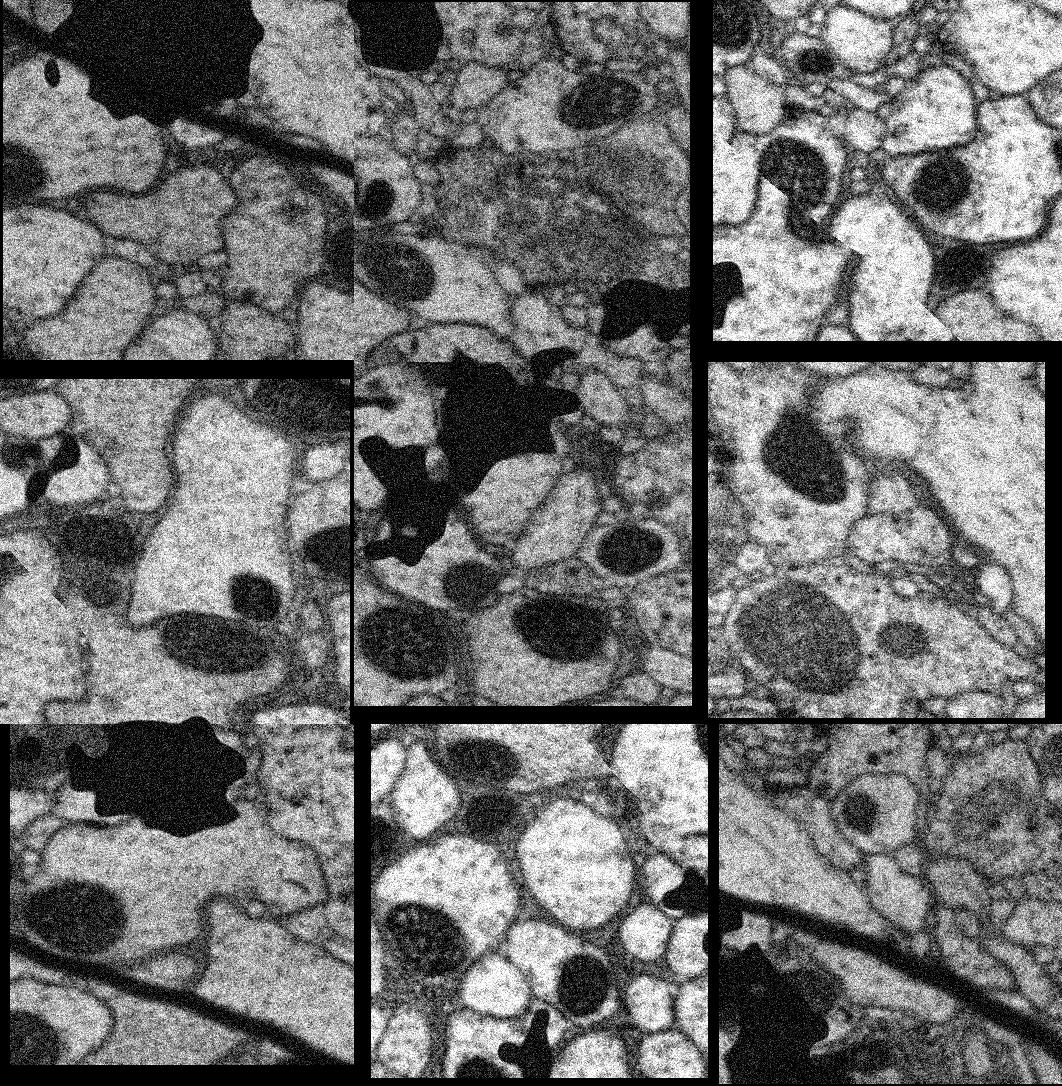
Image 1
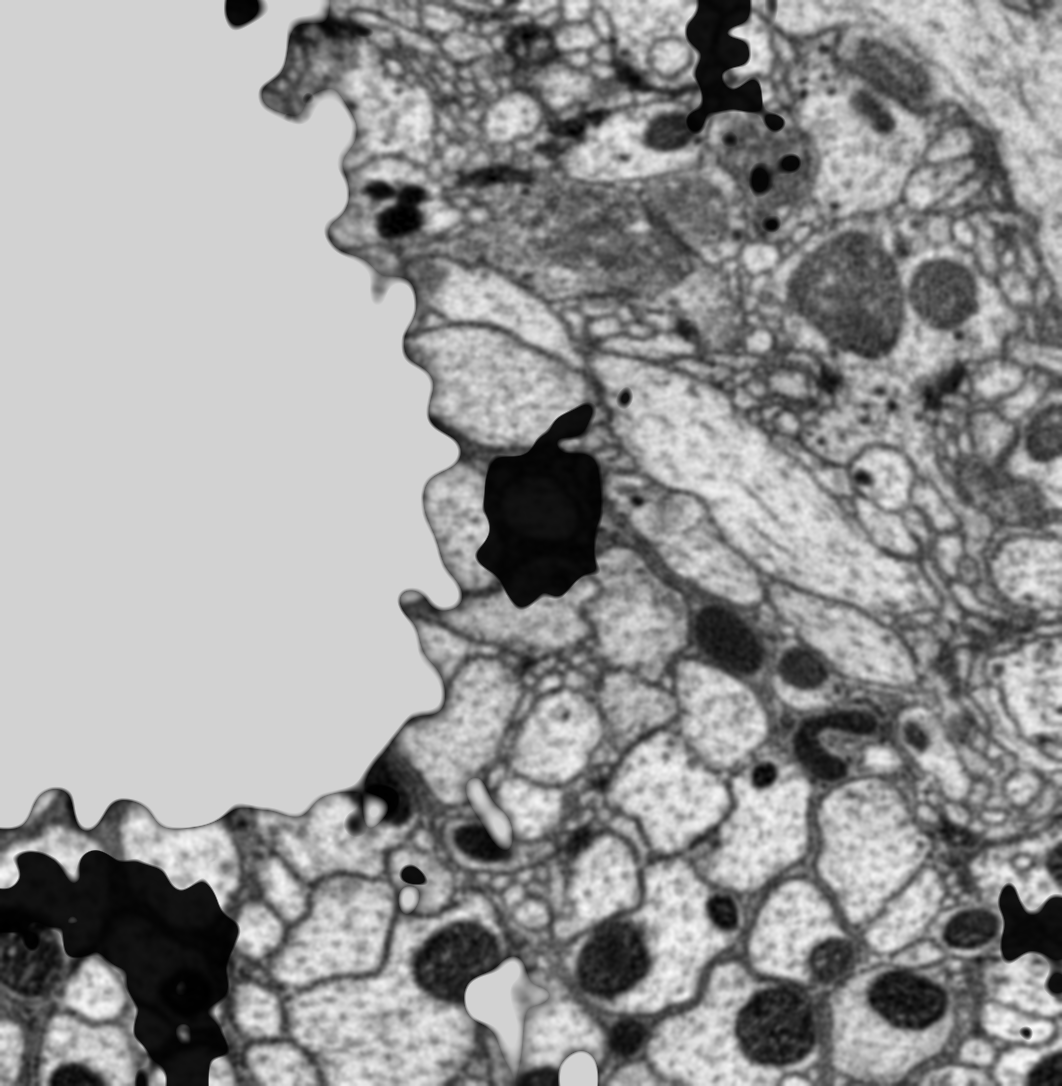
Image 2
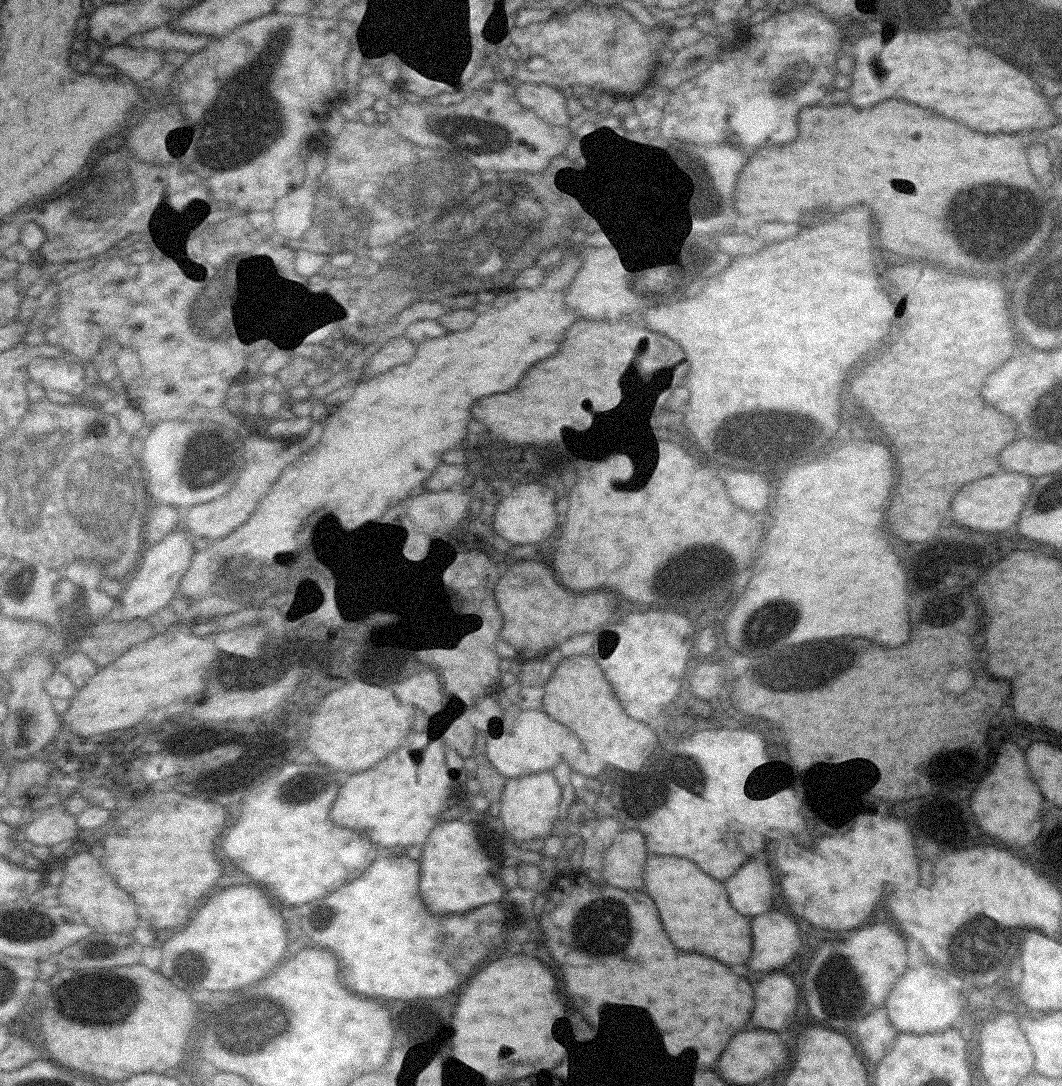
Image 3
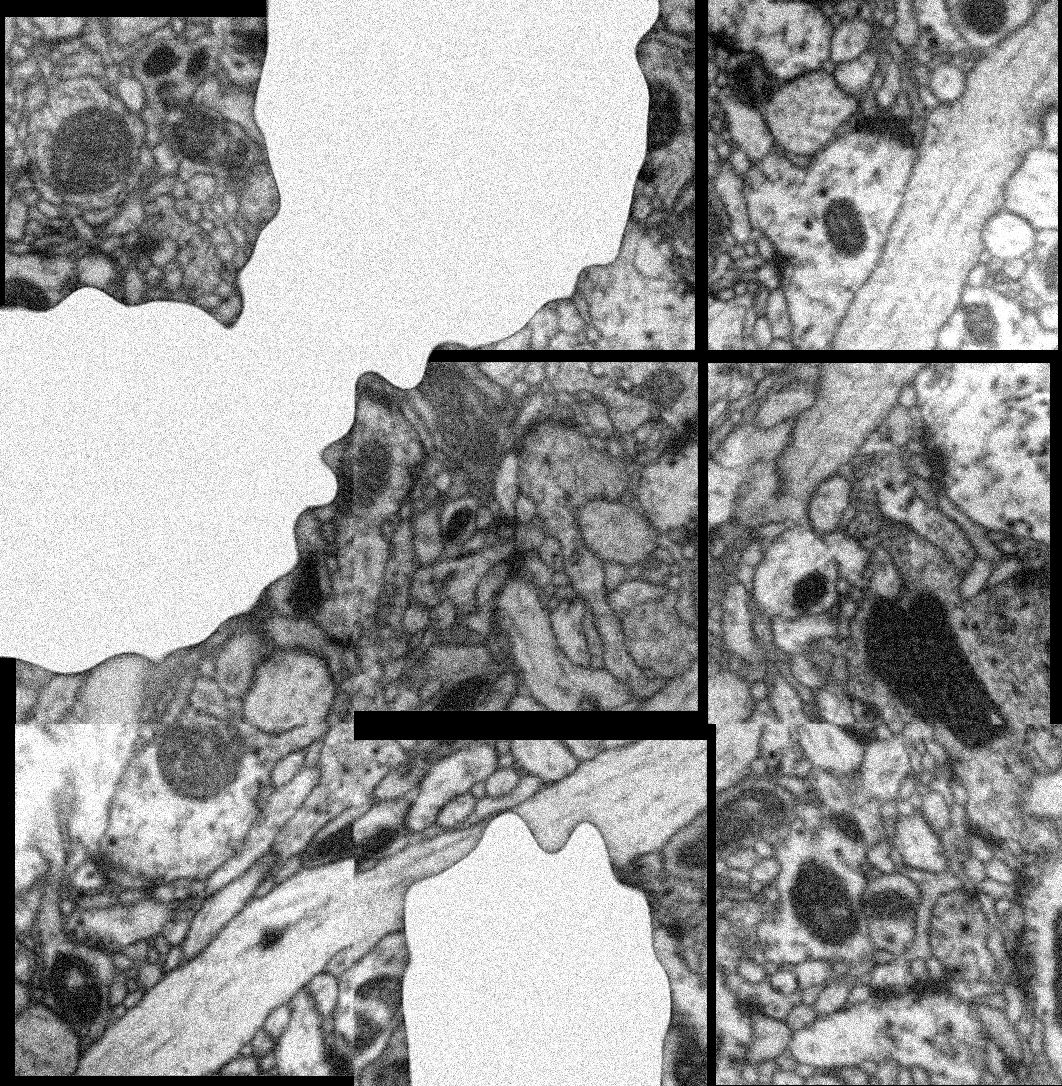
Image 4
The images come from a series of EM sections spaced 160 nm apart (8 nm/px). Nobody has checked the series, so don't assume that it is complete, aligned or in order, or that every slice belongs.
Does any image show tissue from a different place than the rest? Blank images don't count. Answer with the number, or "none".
4

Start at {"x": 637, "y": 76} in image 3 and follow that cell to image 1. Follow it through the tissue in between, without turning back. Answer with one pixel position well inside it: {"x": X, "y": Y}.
{"x": 497, "y": 42}

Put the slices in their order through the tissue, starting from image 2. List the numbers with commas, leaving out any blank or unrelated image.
2, 1, 3

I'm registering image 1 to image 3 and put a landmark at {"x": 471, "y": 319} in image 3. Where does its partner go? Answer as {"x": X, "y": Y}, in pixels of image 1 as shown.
{"x": 575, "y": 313}

